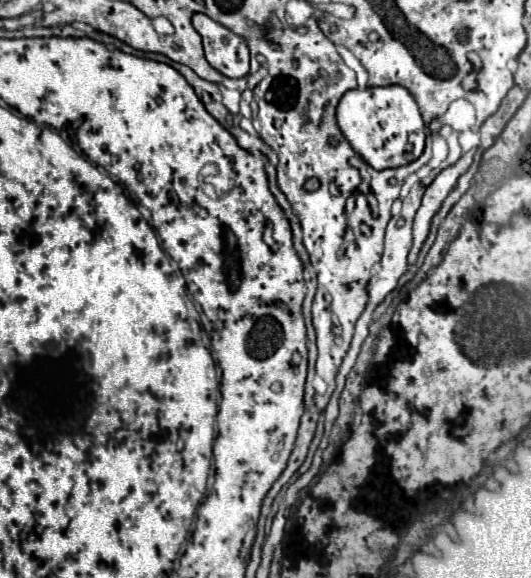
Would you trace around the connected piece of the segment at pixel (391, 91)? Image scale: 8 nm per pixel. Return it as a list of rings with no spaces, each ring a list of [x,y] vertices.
[[[403,86],[349,90],[337,106],[337,122],[353,150],[375,170],[405,166],[417,160],[425,148],[425,120]]]

